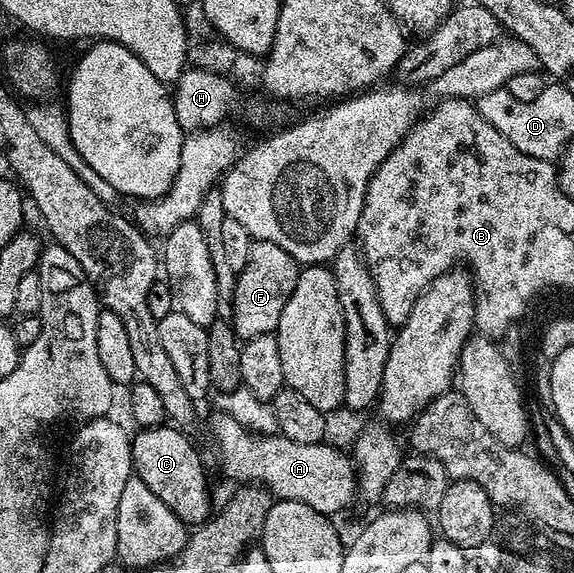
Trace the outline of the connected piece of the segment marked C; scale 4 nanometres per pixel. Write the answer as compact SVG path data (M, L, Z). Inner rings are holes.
M173 424L151 426L137 433L141 434L134 433L131 438L133 468L136 477L141 478L143 484L147 484L147 488L151 488L151 492L155 492L155 496L159 496L163 500L163 504L167 504L167 508L171 508L171 512L175 512L175 516L179 516L181 522L186 524L192 524L192 522L197 522L193 524L204 523L211 514L211 509L209 510L209 490L205 487L205 466L201 463L196 448L189 443L188 436Z

